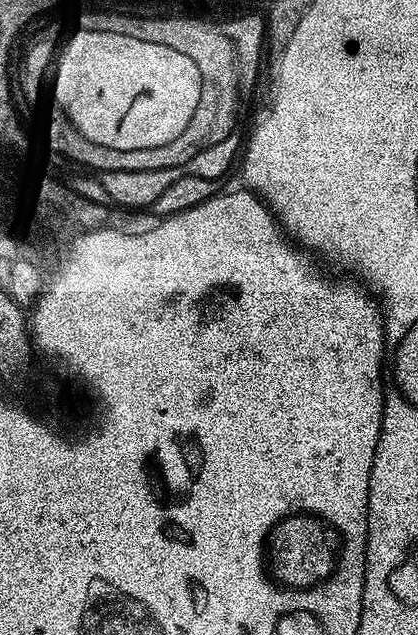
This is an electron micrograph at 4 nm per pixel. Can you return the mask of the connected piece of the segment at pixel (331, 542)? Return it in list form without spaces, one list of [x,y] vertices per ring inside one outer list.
[[[306,513],[285,516],[272,529],[265,544],[270,574],[285,587],[316,587],[325,582],[335,571],[340,554],[339,532],[318,515]]]

